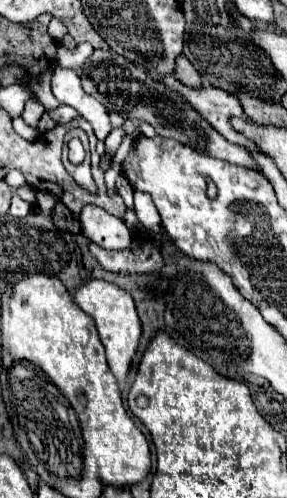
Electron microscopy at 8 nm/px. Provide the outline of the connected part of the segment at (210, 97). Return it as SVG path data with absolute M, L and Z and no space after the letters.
M172 75L162 77L162 83L170 85L170 89L178 89L178 93L182 93L186 97L186 101L190 101L190 105L194 105L194 109L198 109L198 113L202 113L202 117L206 117L214 125L214 129L218 129L218 133L222 137L226 137L230 143L246 147L248 151L260 149L254 141L250 141L242 133L238 133L230 125L232 117L240 117L240 119L250 121L250 117L244 115L244 109L234 95L230 95L222 89L216 89L216 87L186 89L184 85L178 85L178 81Z

